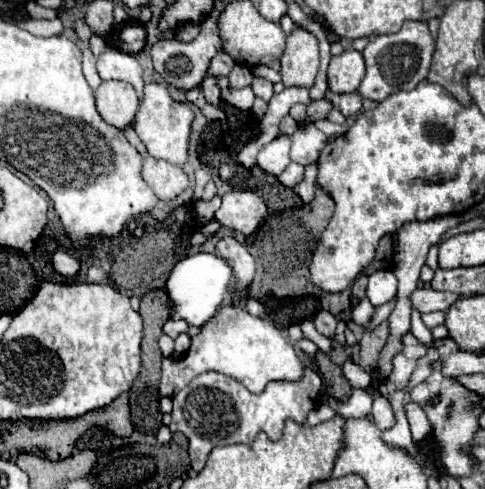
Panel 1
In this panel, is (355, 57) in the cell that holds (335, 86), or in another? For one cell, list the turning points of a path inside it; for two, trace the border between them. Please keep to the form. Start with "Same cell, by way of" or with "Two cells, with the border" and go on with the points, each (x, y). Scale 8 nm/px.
Same cell, by way of (338, 86), (340, 76)

